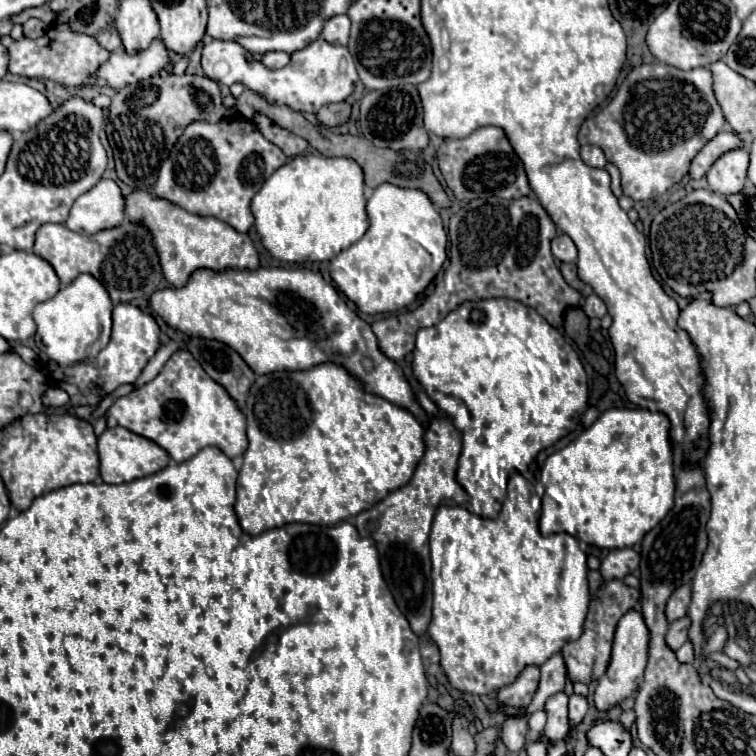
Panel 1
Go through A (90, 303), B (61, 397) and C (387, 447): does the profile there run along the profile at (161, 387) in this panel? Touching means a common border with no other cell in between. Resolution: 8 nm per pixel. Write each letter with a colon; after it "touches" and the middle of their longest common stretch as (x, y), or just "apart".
A: apart
B: apart
C: touches (246, 432)

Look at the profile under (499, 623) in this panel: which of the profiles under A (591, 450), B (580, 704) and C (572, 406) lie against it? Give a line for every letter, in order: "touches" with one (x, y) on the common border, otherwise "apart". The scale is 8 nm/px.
A: touches (558, 533)
B: apart
C: touches (501, 506)

